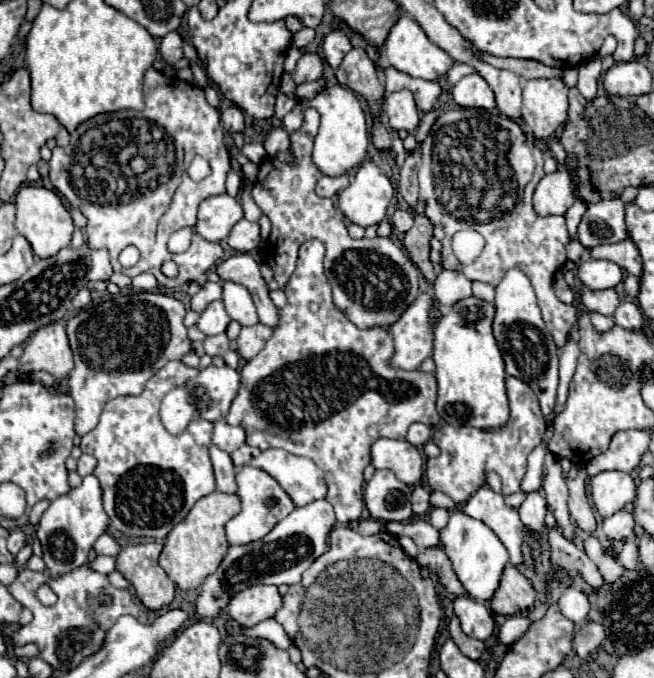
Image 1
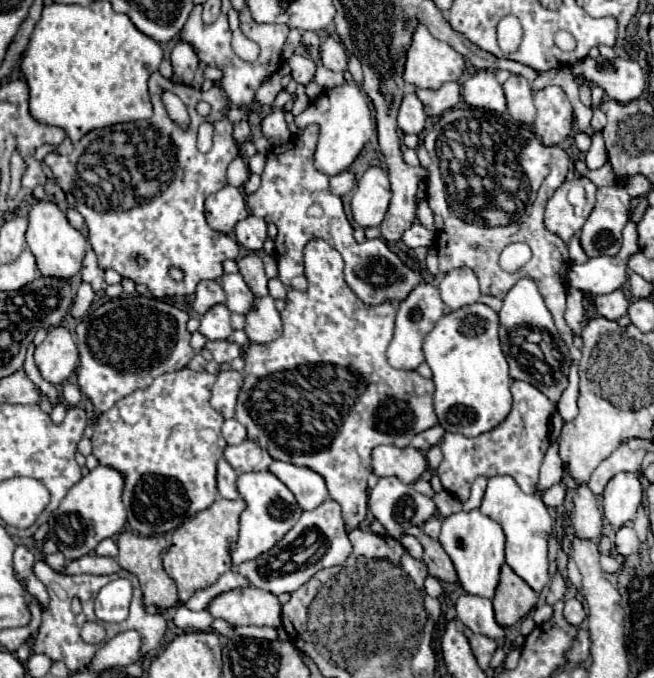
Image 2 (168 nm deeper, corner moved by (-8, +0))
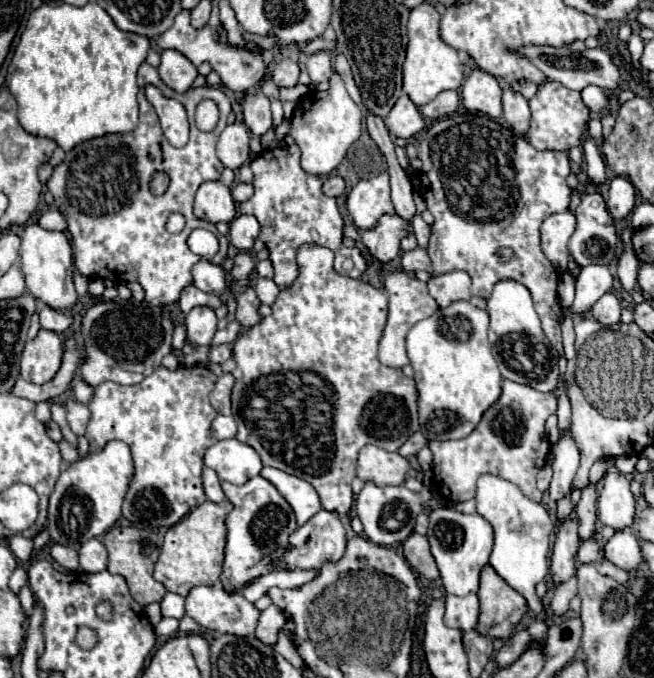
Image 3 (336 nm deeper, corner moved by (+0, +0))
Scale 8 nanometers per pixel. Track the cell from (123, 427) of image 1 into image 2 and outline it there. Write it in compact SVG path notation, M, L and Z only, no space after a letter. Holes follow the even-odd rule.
M180 369L174 373L164 373L152 381L146 389L136 389L134 393L122 397L114 407L98 415L92 443L94 455L102 465L118 469L124 479L124 507L128 511L128 525L142 535L164 535L180 527L188 517L204 511L218 497L214 485L216 463L226 449L226 441L220 433L224 417L210 405L210 389L216 375L208 371Z

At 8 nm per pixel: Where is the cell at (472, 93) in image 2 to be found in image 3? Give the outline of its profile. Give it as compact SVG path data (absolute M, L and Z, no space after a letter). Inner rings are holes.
M474 69L466 77L460 89L460 97L462 97L462 105L468 111L480 111L494 119L502 115L502 103L500 103L502 89L496 77L482 69Z

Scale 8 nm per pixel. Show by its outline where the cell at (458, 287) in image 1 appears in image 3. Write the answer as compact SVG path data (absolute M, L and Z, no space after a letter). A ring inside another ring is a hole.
M450 271L428 281L428 291L444 309L454 301L470 301L470 275L466 271Z

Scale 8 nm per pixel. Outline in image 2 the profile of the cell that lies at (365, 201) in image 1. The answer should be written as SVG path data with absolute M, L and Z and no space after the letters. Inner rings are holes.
M370 167L358 181L352 197L354 221L362 227L376 227L382 223L390 203L388 175L380 167Z

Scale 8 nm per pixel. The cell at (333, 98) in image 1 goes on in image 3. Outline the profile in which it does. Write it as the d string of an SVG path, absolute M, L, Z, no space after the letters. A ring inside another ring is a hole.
M338 73L330 77L328 91L310 91L308 95L304 95L292 115L290 129L290 135L302 151L302 169L320 177L326 177L330 171L334 171L344 159L348 147L358 141L362 133L362 119L364 111L350 99Z

